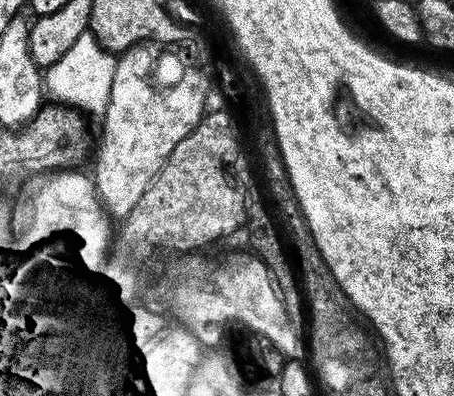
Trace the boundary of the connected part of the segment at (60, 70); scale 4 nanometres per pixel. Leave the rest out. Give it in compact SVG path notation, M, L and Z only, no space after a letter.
M86 31L77 36L76 42L69 47L56 63L44 72L44 86L47 93L56 96L57 101L75 109L103 117L110 103L110 92L115 76L117 57L105 50L96 40L95 35Z

